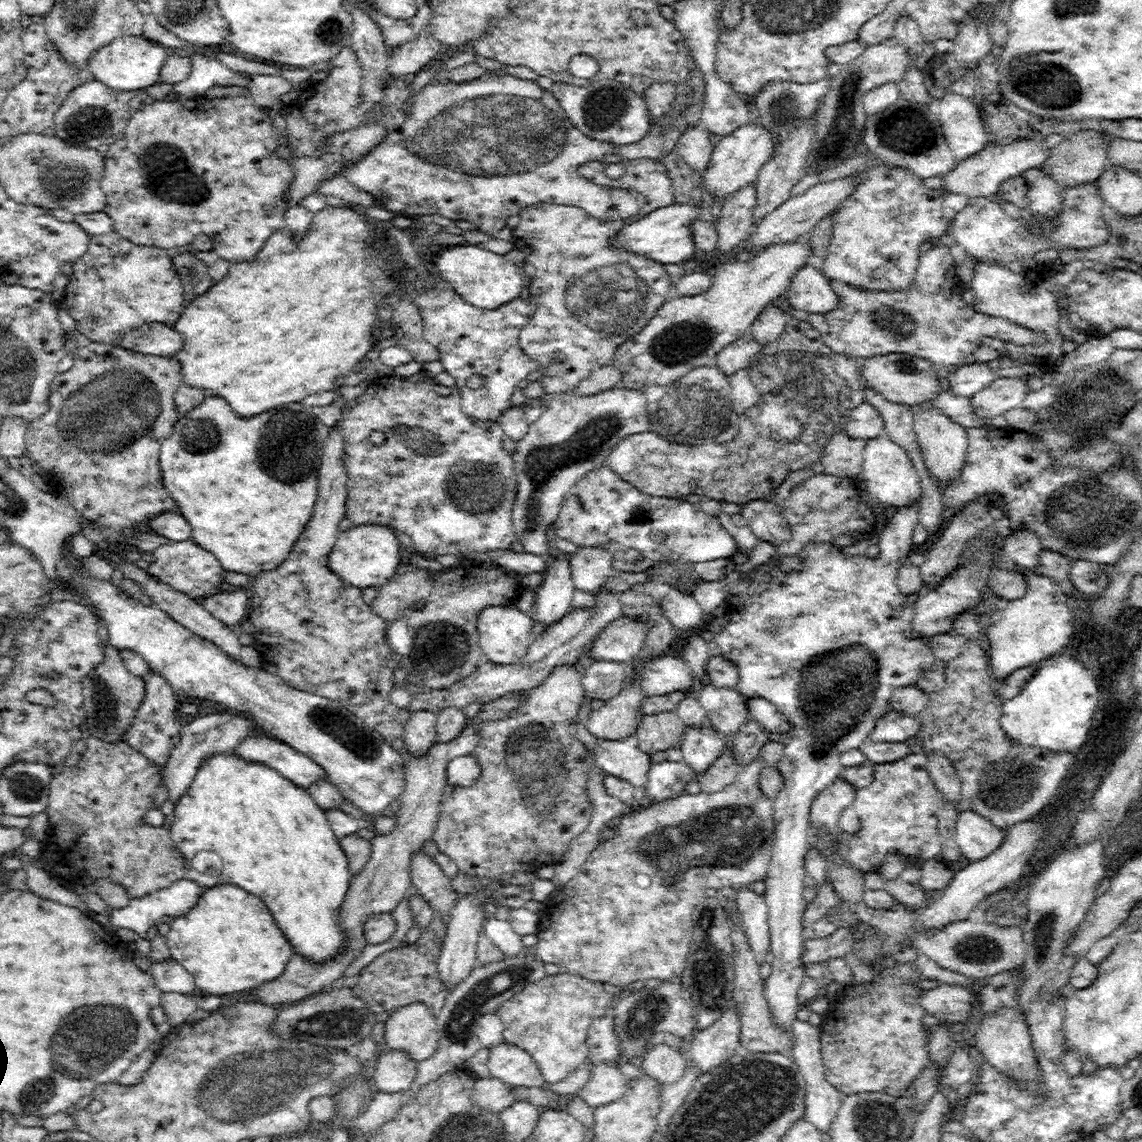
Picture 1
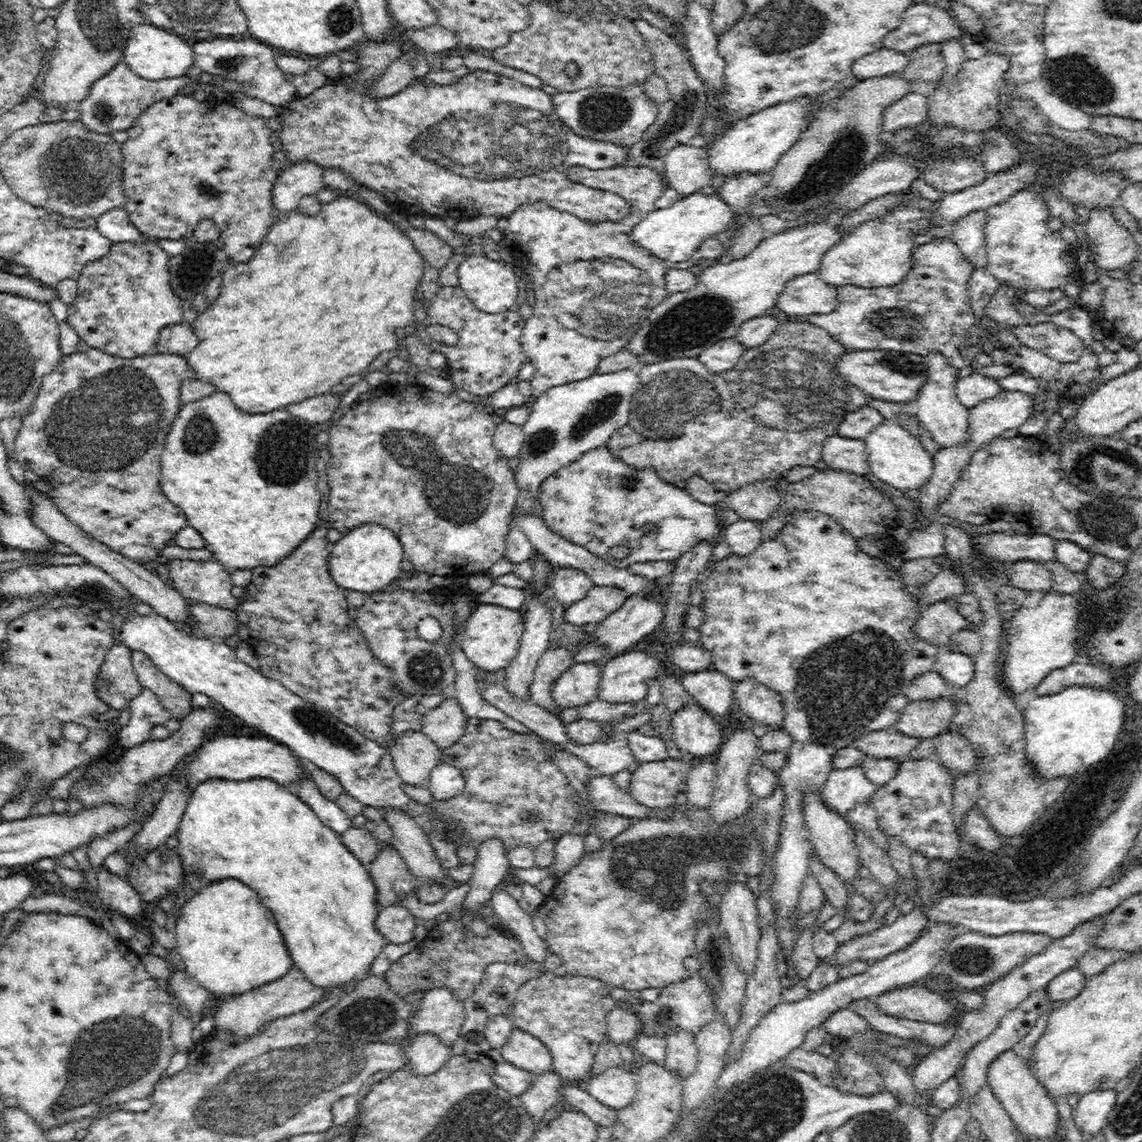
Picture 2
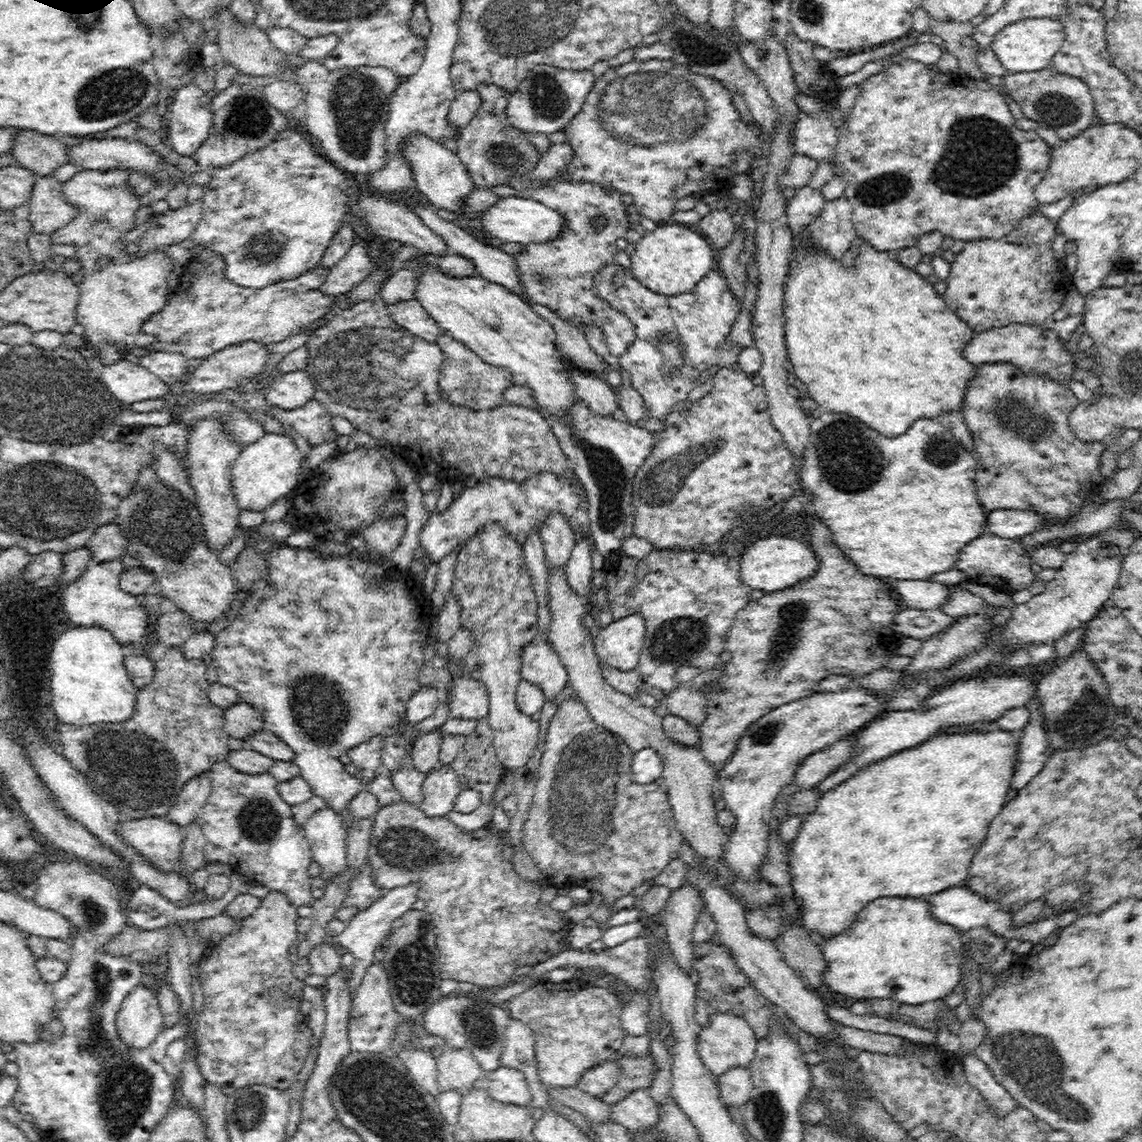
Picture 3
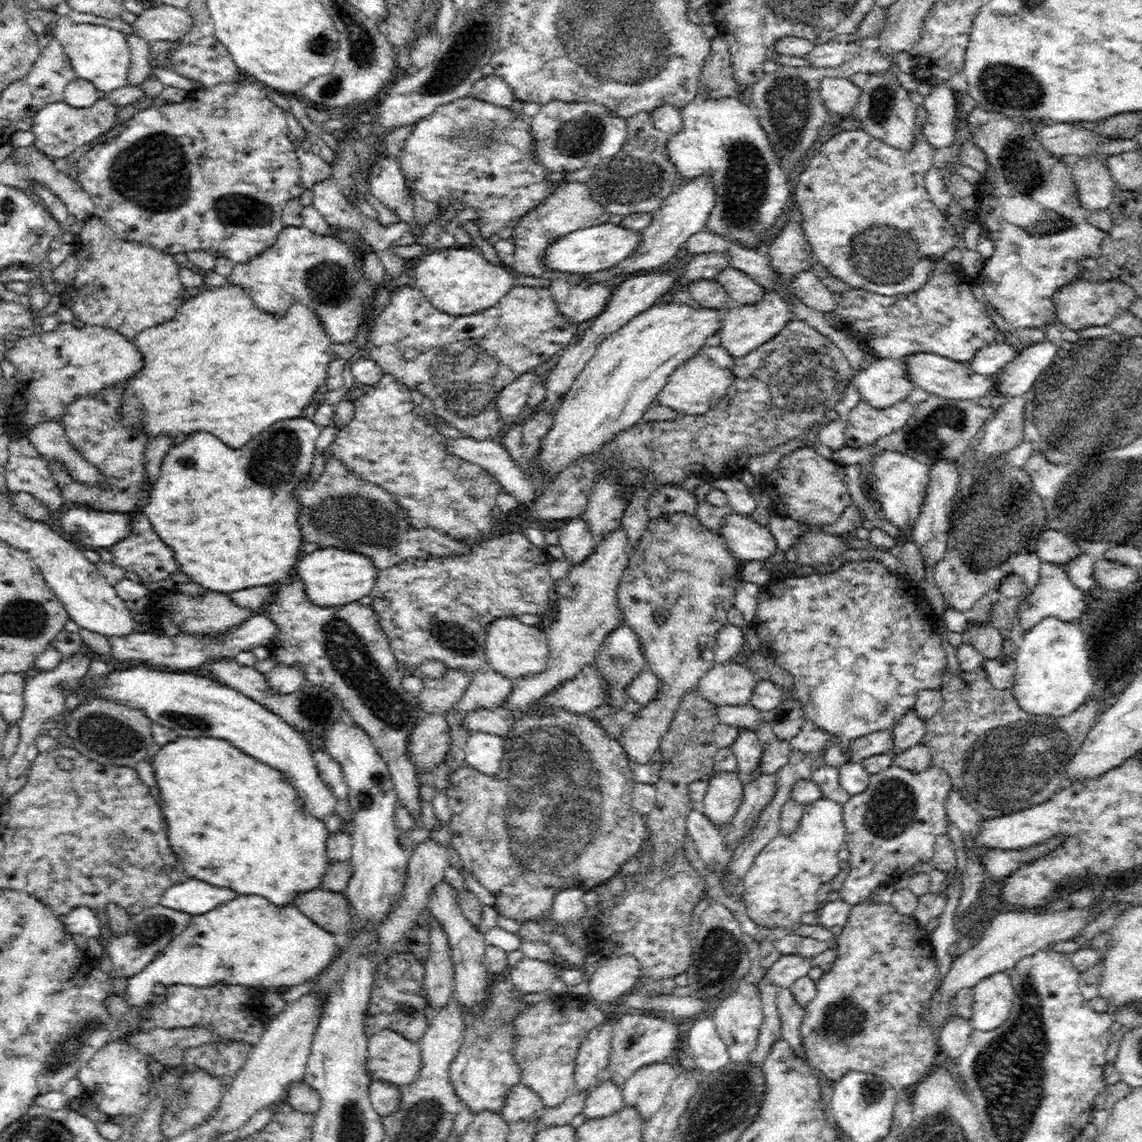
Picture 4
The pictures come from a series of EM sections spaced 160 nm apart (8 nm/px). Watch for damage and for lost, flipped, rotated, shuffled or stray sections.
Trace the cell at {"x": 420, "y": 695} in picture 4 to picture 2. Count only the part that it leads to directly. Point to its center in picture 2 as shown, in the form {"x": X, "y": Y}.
{"x": 414, "y": 755}

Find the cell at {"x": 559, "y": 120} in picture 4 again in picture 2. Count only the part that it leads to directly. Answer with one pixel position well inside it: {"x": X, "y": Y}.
{"x": 622, "y": 116}

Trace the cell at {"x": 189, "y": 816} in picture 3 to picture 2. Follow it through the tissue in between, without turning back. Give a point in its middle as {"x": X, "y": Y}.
{"x": 952, "y": 749}

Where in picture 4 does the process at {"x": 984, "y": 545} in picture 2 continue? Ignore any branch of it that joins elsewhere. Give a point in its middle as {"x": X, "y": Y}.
{"x": 1054, "y": 548}

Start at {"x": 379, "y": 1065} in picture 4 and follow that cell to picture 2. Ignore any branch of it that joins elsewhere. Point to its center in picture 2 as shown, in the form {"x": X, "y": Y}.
{"x": 438, "y": 1013}

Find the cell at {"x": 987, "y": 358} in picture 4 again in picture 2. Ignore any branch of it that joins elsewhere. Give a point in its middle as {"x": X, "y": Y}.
{"x": 973, "y": 390}

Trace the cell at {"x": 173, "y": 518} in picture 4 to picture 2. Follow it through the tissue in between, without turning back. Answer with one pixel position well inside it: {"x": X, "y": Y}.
{"x": 249, "y": 485}

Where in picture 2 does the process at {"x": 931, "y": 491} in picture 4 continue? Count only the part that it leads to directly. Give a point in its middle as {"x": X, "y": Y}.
{"x": 938, "y": 409}

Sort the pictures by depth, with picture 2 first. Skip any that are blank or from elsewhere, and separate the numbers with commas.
2, 1, 3, 4

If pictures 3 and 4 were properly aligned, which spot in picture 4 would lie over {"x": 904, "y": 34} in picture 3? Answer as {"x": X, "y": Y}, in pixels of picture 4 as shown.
{"x": 232, "y": 58}

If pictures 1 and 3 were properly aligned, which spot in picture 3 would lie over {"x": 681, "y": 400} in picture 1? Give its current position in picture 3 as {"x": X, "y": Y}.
{"x": 484, "y": 373}

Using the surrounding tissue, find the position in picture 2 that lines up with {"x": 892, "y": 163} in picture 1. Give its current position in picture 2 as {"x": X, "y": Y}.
{"x": 905, "y": 171}

